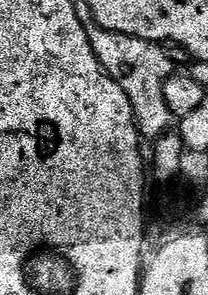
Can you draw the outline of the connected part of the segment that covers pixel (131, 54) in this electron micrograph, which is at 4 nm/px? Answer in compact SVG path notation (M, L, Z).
M94 25L88 29L88 38L94 48L95 58L103 67L104 73L126 93L134 111L135 123L143 140L155 141L162 134L171 130L174 123L172 112L166 106L164 83L176 71L169 55L159 42L138 39L136 36L122 35L121 32L110 32Z

